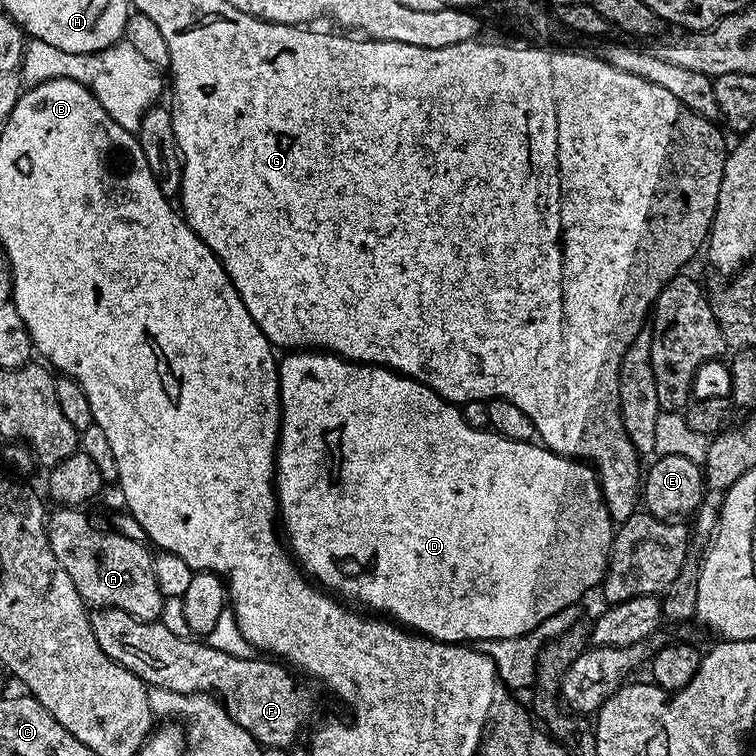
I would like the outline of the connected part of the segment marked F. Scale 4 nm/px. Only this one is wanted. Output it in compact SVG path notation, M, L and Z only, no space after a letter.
M117 608L93 611L90 619L98 646L114 662L161 692L219 694L237 722L264 748L291 749L316 712L313 685L295 680L293 669L279 659L234 658L214 650L203 639L179 637L161 622L145 622Z

